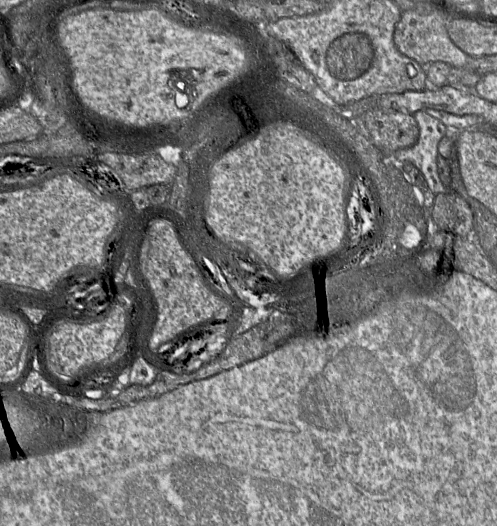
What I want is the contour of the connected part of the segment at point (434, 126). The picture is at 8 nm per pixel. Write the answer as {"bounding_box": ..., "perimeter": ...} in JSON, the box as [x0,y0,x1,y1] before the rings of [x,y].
{"bounding_box":[385,110,450,194],"perimeter":[[[425,110],[413,114],[419,128],[417,142],[405,149],[399,149],[393,154],[385,154],[389,159],[399,163],[412,163],[423,175],[430,191],[434,194],[450,191],[441,182],[438,168],[438,144],[446,135],[447,127],[438,119],[430,116]]]}

